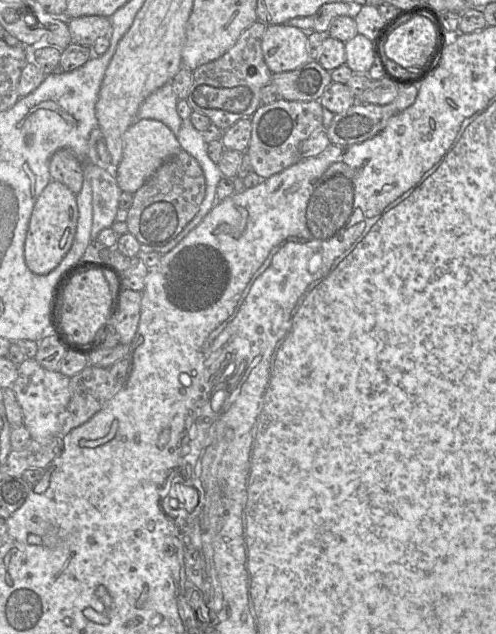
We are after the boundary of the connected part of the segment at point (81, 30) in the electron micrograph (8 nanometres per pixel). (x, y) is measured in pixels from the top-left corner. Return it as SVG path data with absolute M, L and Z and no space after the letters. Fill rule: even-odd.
M81 16L67 21L72 42L83 46L92 47L99 37L110 35L112 28L110 18L104 16Z

